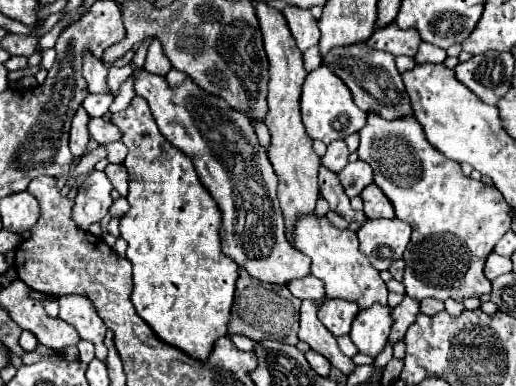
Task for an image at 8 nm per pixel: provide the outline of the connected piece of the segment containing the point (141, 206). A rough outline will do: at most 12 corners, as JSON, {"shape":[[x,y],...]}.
{"shape":[[145,98],[127,146],[131,302],[207,362],[239,266],[193,162]]}

